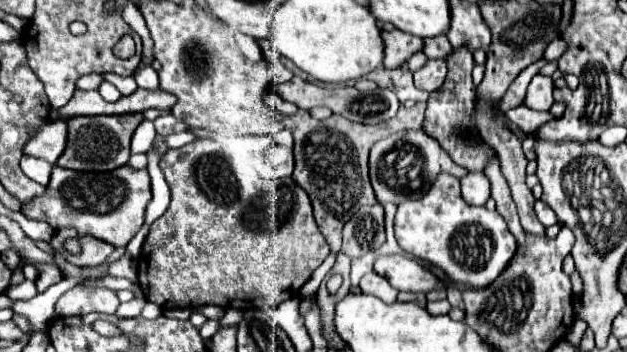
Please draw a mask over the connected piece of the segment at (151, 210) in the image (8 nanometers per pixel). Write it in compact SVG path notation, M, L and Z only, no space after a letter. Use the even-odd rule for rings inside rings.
M151 148L147 152L147 158L147 170L151 178L152 198L146 207L144 223L151 225L167 210L170 204L171 193L164 174L159 167L158 154Z

